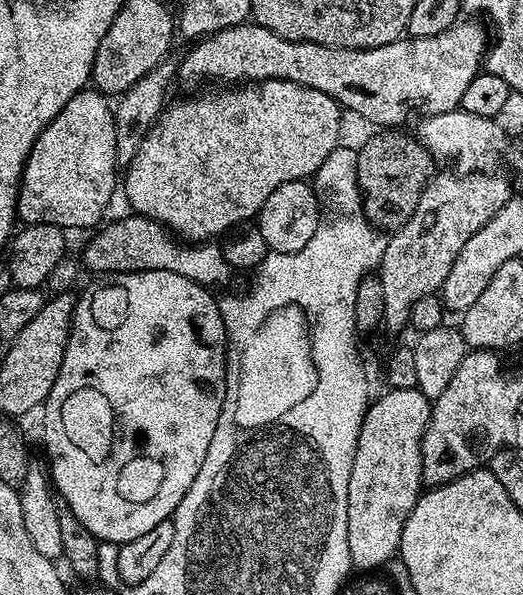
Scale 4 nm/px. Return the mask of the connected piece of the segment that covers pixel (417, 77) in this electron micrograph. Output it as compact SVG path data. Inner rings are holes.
M253 20L241 22L238 26L224 28L206 38L199 38L181 59L178 67L178 78L186 82L198 82L201 78L211 78L214 84L245 84L248 82L263 82L269 78L288 80L301 86L306 86L316 92L324 92L332 96L339 106L347 111L355 110L362 118L375 122L378 128L398 128L409 120L413 114L443 114L449 110L461 107L464 91L468 84L483 69L486 51L488 49L488 30L481 26L478 20L458 20L439 35L413 38L403 36L392 44L384 44L380 48L353 50L352 48L332 48L324 44L311 42L293 42L284 36L276 36L268 28L259 26Z

